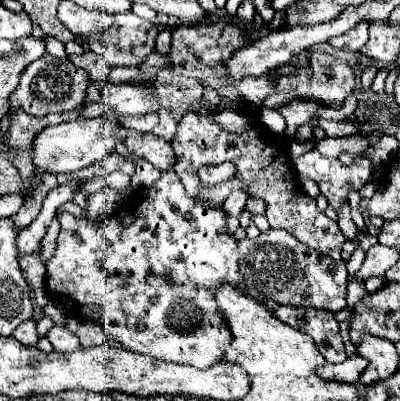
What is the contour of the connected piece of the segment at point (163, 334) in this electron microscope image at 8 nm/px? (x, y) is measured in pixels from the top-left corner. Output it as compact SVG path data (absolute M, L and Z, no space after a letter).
M172 168L162 170L160 180L144 192L138 192L138 208L122 214L122 218L106 216L90 220L64 214L62 232L58 234L54 256L48 260L46 270L50 280L47 288L60 298L66 310L102 322L106 334L132 352L204 370L222 358L224 348L232 340L216 308L214 290L222 282L236 286L242 282L236 240L226 234L224 214L202 206L196 198L188 198Z

